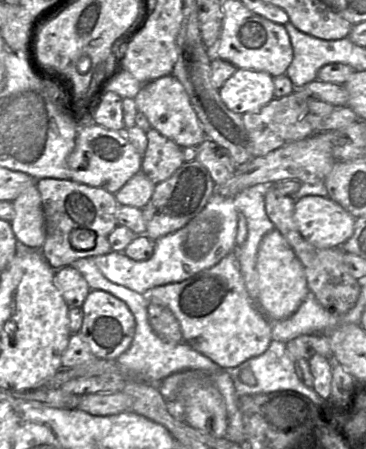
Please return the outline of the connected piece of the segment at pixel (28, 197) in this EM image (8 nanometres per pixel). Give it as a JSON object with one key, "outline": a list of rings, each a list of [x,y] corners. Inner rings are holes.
{"outline":[[[36,184],[26,188],[12,201],[14,217],[10,223],[18,242],[33,250],[41,250],[45,241],[45,217]]]}

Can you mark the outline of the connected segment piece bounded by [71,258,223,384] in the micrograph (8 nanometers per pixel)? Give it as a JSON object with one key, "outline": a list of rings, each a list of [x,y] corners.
{"outline":[[[80,258],[71,266],[81,273],[90,290],[103,290],[125,302],[135,318],[135,334],[130,347],[122,353],[117,362],[121,368],[121,375],[127,382],[144,382],[159,384],[171,374],[186,370],[203,370],[210,373],[221,371],[218,364],[199,353],[185,342],[169,343],[160,338],[151,328],[148,321],[148,299],[146,295],[139,294],[126,287],[109,281],[92,262],[92,258]]]}

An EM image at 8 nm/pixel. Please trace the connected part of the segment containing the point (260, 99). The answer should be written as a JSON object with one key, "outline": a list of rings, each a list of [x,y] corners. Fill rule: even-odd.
{"outline":[[[238,68],[219,89],[219,94],[231,111],[242,115],[275,98],[273,78],[263,71]]]}

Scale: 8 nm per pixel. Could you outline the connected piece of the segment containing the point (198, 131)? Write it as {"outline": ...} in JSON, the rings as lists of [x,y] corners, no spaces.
{"outline":[[[172,75],[144,83],[134,98],[138,112],[146,116],[150,126],[181,148],[199,146],[206,138],[183,85]]]}

